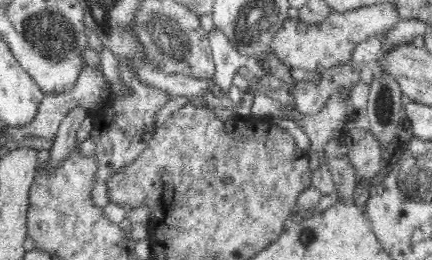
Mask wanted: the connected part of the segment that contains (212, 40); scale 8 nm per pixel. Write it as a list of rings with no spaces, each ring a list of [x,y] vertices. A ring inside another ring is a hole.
[[[216,26],[208,33],[208,41],[212,52],[212,60],[214,62],[214,78],[217,79],[217,88],[222,90],[223,95],[228,96],[228,92],[233,83],[239,68],[245,66],[246,57],[242,56],[231,44],[229,37]]]

